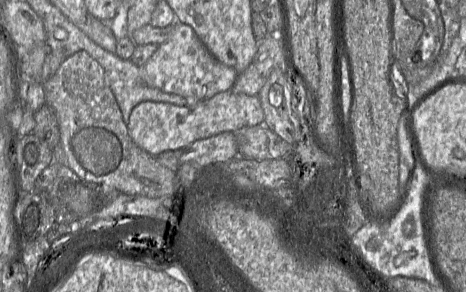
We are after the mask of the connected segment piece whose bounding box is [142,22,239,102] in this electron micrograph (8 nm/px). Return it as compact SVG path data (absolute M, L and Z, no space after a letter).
M181 22L174 24L167 41L158 46L142 67L142 79L147 85L192 102L200 102L231 90L238 75L235 69L222 64L208 51L191 26Z

